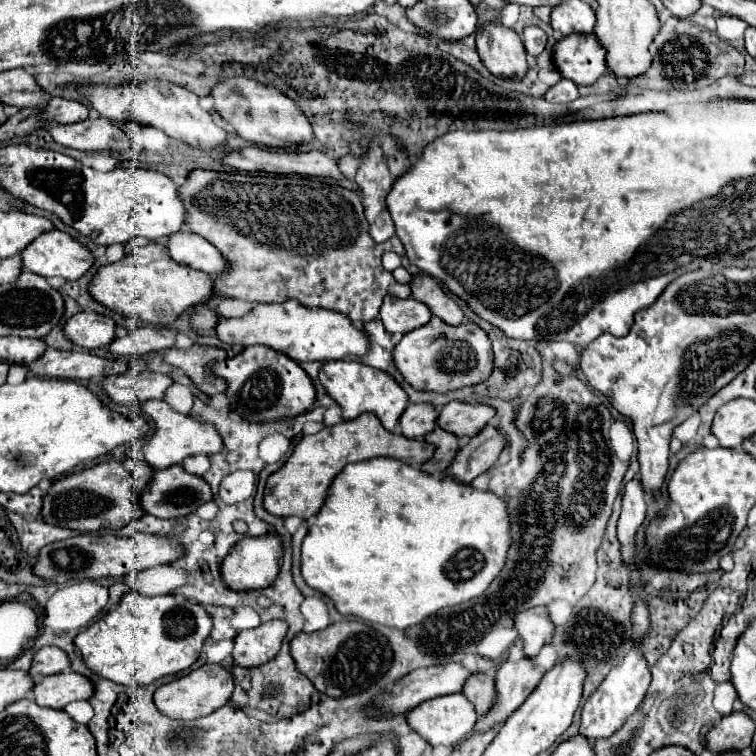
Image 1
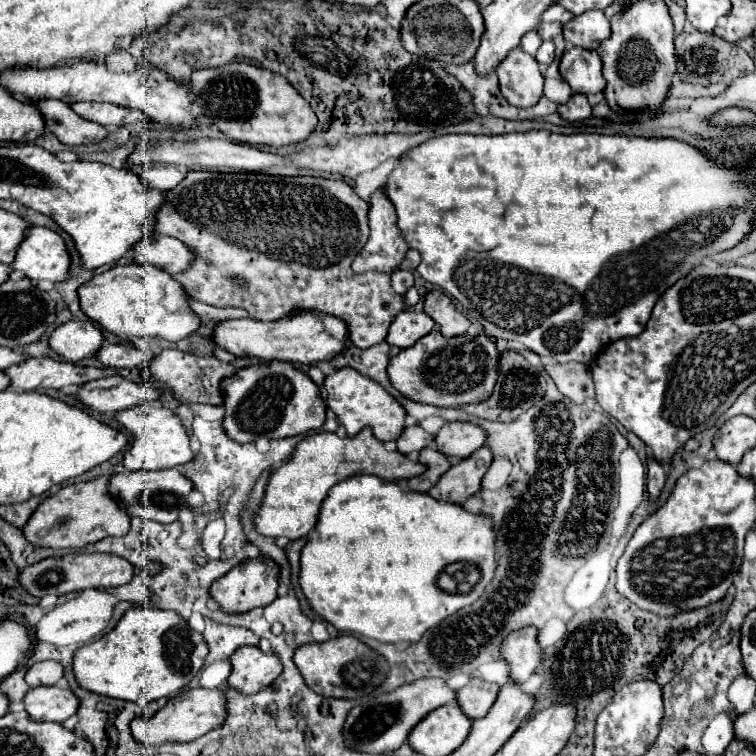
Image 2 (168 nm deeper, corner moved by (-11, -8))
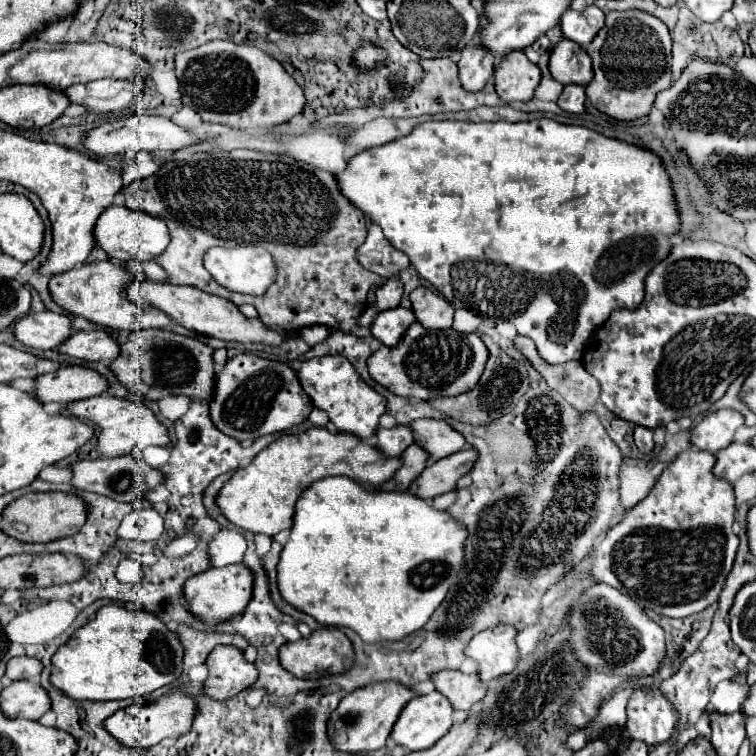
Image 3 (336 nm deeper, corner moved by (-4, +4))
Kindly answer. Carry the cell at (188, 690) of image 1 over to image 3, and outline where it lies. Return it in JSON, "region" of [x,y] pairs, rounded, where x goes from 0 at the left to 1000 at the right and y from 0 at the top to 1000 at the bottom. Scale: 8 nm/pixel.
{"region":[[[229,913],[213,923],[208,923],[200,931],[187,931],[187,934],[168,934],[163,939],[155,939],[149,947],[139,952],[139,963],[165,987],[173,989],[200,989],[210,984],[213,979],[221,976],[237,976],[253,966],[255,947],[258,947],[261,931],[258,923],[239,915]]]}

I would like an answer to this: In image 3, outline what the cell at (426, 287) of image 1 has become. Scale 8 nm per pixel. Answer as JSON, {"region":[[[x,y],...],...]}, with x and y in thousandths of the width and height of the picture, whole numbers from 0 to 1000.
{"region":[[[552,378],[541,389],[541,394],[546,399],[552,423],[557,423],[557,429],[562,429],[562,434],[575,434],[575,437],[597,434],[602,407],[586,392],[581,392],[570,381]]]}

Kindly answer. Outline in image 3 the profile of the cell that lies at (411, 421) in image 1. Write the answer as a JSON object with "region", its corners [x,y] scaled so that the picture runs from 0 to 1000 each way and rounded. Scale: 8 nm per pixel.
{"region":[[[522,563],[522,566],[501,566],[499,569],[499,593],[509,603],[528,603],[541,587],[546,587],[544,563]]]}

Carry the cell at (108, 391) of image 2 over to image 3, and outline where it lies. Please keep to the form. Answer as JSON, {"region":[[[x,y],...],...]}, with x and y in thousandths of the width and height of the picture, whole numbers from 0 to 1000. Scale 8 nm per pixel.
{"region":[[[86,484],[75,492],[49,500],[46,524],[54,532],[102,532],[115,529],[144,516],[144,505],[131,492],[115,484]]]}

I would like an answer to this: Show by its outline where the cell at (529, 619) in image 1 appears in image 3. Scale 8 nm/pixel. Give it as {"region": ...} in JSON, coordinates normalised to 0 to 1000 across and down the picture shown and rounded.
{"region":[[[660,825],[647,831],[618,852],[615,865],[634,876],[634,897],[647,902],[663,892],[673,892],[687,873],[684,831]]]}

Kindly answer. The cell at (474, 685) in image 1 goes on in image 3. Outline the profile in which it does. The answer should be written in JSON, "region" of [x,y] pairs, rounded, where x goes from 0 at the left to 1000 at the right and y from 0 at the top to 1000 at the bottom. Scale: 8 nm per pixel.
{"region":[[[583,886],[573,892],[575,910],[594,923],[602,939],[623,939],[623,934],[642,923],[644,907],[631,892],[612,892],[607,886]]]}

